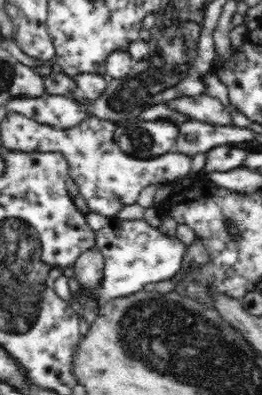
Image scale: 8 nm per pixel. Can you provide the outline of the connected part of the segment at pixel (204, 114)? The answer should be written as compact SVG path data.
M208 94L200 96L181 96L166 102L167 107L173 111L184 113L193 120L211 123L213 125L231 125L233 120L225 105L219 99Z

